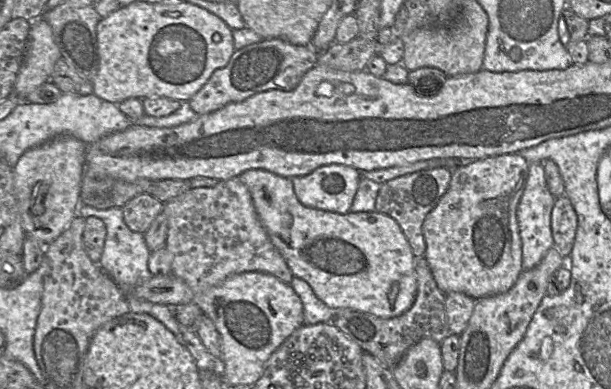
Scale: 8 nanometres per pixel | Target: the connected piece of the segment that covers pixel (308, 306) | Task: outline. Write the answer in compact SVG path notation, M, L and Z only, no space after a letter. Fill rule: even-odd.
M294 277L290 286L297 293L303 304L304 325L332 322L336 311L326 306L315 295L307 282L298 277Z

